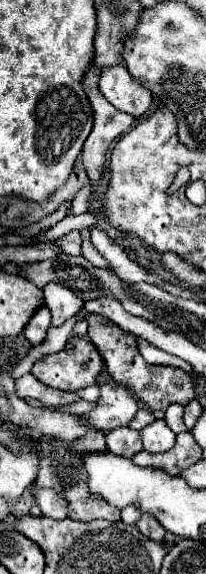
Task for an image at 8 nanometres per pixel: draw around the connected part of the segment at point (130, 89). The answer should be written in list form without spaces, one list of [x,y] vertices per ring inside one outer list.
[[[122,64],[104,70],[100,74],[98,88],[112,106],[134,118],[146,114],[152,104],[152,92],[146,86],[138,84],[138,80],[134,80]]]

